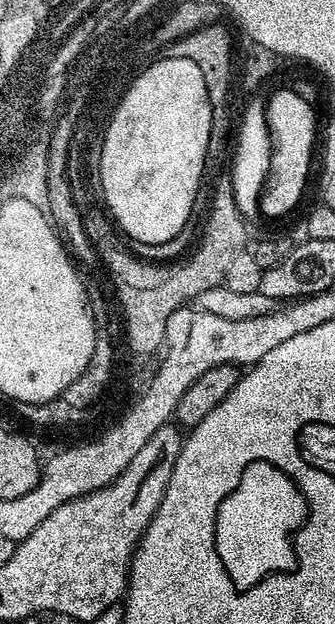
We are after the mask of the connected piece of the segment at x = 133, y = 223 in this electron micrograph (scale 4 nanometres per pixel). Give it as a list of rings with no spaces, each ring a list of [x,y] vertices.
[[[168,55],[162,57],[163,59],[155,60],[154,69],[147,70],[145,77],[139,77],[131,86],[131,91],[127,91],[116,102],[112,110],[113,117],[108,128],[107,139],[105,139],[105,177],[99,183],[105,204],[112,209],[117,209],[117,217],[121,217],[121,225],[129,229],[129,238],[142,243],[148,243],[148,241],[160,243],[167,231],[176,230],[181,213],[189,208],[189,201],[193,201],[193,185],[197,185],[197,173],[201,173],[201,153],[205,153],[205,149],[211,143],[212,137],[209,136],[213,133],[213,120],[215,120],[211,99],[207,95],[207,83],[203,83],[203,75],[199,72],[199,67],[195,67],[191,59]]]

